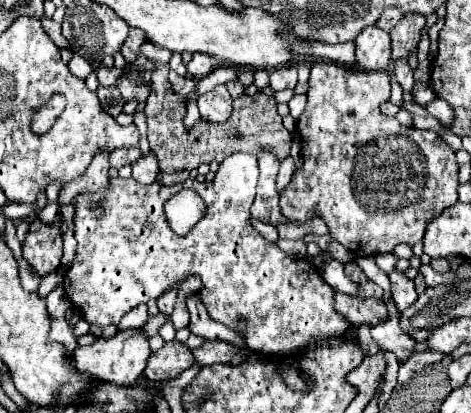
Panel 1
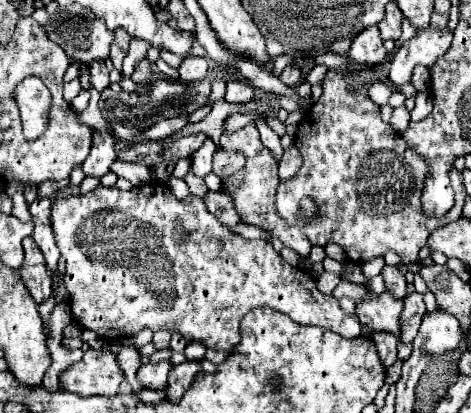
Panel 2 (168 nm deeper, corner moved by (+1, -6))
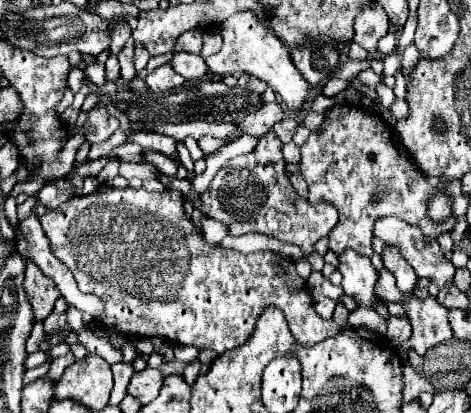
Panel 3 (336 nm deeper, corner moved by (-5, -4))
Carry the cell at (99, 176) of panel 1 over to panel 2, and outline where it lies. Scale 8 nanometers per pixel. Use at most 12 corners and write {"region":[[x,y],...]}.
{"region":[[98,132],[84,160],[86,176],[104,176],[116,160],[110,132]]}

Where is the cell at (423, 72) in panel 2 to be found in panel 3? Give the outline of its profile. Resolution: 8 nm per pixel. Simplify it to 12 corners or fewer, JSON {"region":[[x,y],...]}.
{"region":[[412,43],[405,49],[402,66],[403,75],[408,81],[419,52]]}

